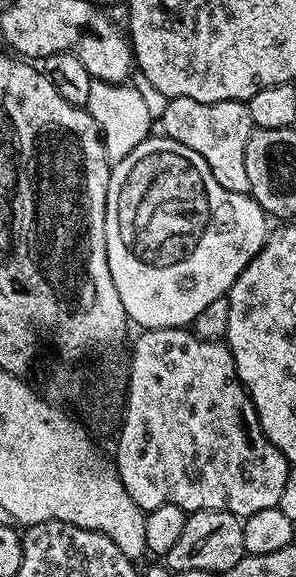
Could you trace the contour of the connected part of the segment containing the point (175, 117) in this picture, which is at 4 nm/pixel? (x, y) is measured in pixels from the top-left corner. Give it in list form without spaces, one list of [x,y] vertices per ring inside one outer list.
[[[172,97],[164,105],[167,106],[163,109],[162,132],[177,143],[185,143],[185,147],[193,147],[193,151],[209,163],[213,179],[217,179],[225,191],[250,194],[249,174],[245,171],[245,143],[249,143],[253,126],[246,104],[242,101],[197,103],[197,99]]]

